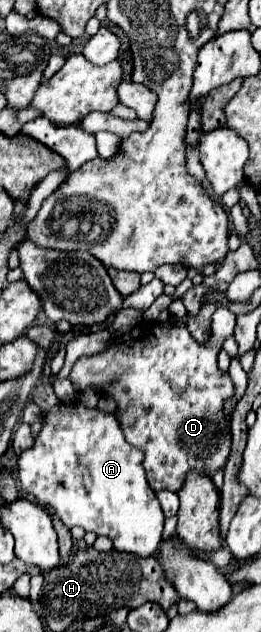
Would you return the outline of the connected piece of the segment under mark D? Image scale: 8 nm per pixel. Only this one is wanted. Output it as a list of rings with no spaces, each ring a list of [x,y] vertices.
[[[217,307],[211,317],[212,337],[208,339],[208,343],[196,343],[186,325],[178,319],[168,321],[142,319],[130,333],[118,337],[118,343],[108,345],[106,351],[80,357],[70,371],[70,381],[74,387],[78,387],[76,391],[84,391],[92,385],[96,387],[114,385],[114,389],[102,391],[116,399],[118,407],[114,415],[124,431],[126,441],[144,453],[146,479],[154,491],[168,489],[176,493],[180,491],[188,471],[212,477],[228,461],[232,443],[228,431],[230,415],[224,413],[224,403],[234,399],[234,383],[230,375],[222,375],[216,357],[222,349],[222,341],[233,334],[234,323],[236,323],[234,313],[230,313],[226,307]]]

